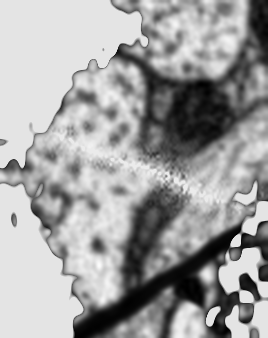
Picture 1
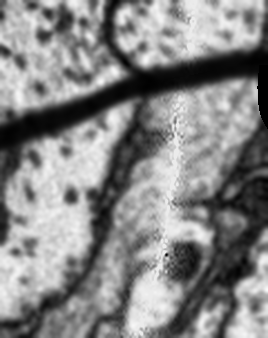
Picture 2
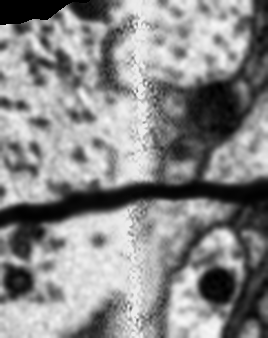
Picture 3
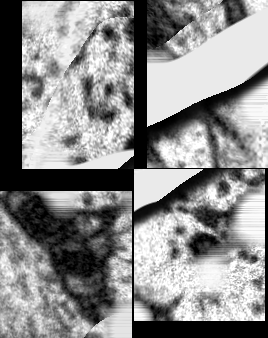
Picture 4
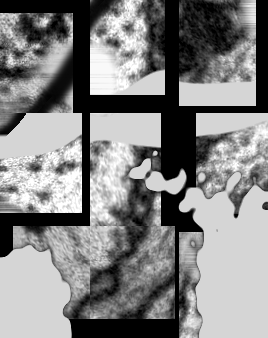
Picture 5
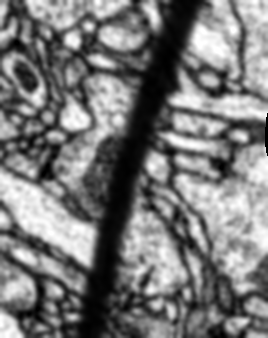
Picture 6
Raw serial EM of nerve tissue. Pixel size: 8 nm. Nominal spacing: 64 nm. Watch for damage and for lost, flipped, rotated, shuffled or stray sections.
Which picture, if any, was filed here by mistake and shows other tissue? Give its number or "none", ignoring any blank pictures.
6

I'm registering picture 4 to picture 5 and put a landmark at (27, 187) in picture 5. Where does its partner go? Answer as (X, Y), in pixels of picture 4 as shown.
(189, 202)

